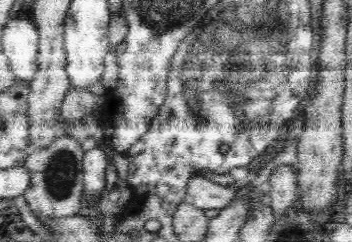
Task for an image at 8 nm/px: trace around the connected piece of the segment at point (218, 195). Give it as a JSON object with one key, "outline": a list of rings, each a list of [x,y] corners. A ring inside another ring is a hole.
{"outline":[[[194,175],[193,179],[190,177],[188,181],[184,200],[202,210],[211,208],[222,210],[234,200],[236,191],[206,177]]]}

